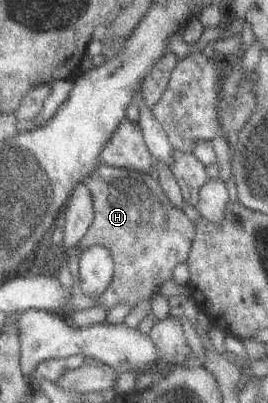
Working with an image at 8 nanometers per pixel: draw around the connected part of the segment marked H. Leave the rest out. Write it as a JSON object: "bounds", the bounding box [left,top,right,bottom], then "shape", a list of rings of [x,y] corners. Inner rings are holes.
{"bounds":[65,163,195,311],"shape":[[[98,163],[93,172],[82,181],[84,187],[91,194],[94,214],[89,229],[86,230],[82,239],[76,244],[74,250],[66,251],[65,262],[72,279],[72,286],[69,291],[69,302],[74,310],[84,310],[93,306],[101,306],[108,311],[115,304],[125,302],[128,308],[132,309],[138,302],[150,302],[153,296],[158,293],[158,286],[162,282],[172,280],[172,271],[176,265],[186,261],[188,249],[194,237],[195,226],[189,222],[183,212],[170,206],[168,200],[162,194],[158,182],[155,181],[153,174],[144,174],[124,168],[114,168],[106,164]],[[89,246],[100,246],[106,248],[113,261],[113,270],[110,282],[106,290],[98,297],[88,298],[76,282],[77,266],[79,258],[78,250],[83,251]]]}

